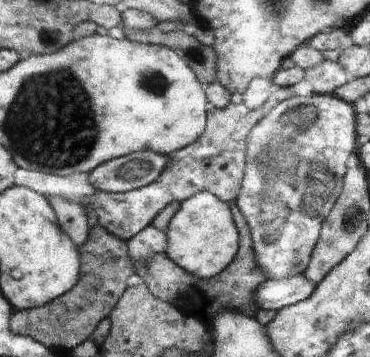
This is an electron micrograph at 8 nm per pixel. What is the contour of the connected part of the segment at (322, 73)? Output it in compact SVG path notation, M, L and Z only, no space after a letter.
M323 59L315 67L305 69L304 79L311 84L313 93L333 95L333 92L349 82L350 77L337 60Z

